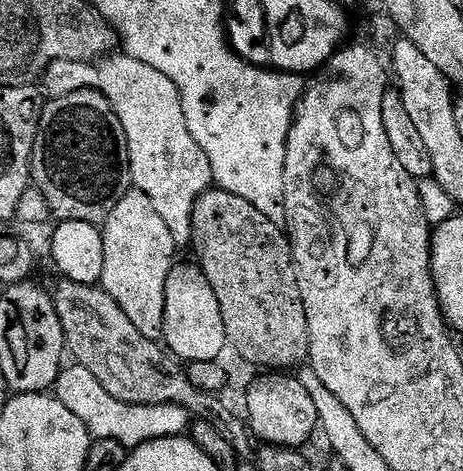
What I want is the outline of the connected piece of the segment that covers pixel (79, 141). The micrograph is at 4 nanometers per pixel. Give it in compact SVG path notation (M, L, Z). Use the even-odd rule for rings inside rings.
M77 91L68 93L59 99L51 98L43 106L38 117L38 132L34 142L34 152L30 158L30 178L33 186L44 193L48 201L51 216L58 221L84 221L101 225L105 223L108 213L116 209L116 205L131 190L130 158L126 134L120 125L120 117L112 109L112 105L99 91Z

